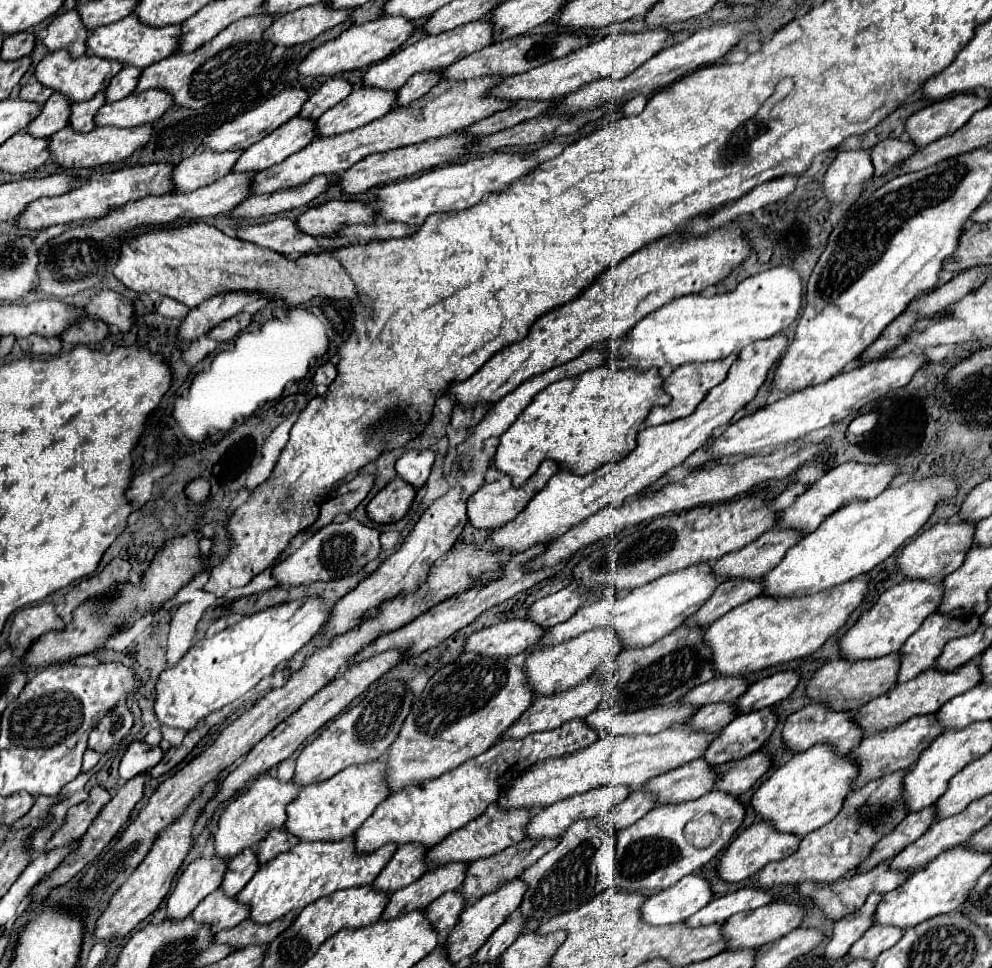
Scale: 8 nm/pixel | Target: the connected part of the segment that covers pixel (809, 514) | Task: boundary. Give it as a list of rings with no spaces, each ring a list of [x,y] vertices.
[[[860,462],[840,464],[840,466],[832,468],[830,472],[826,472],[818,482],[814,482],[802,496],[798,496],[796,502],[790,508],[786,508],[786,510],[780,512],[778,528],[794,526],[796,530],[806,530],[806,534],[810,534],[830,514],[834,514],[836,510],[840,510],[848,502],[876,498],[880,492],[884,492],[888,488],[888,484],[892,482],[892,478],[898,472],[900,472],[898,464],[886,464],[886,462],[882,462],[882,464],[860,464]]]

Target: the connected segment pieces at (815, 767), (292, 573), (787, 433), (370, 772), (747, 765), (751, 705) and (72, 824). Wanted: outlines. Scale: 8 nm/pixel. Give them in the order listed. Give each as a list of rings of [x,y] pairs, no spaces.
[[[816,744],[810,750],[794,754],[790,762],[780,766],[752,796],[752,808],[782,832],[806,836],[828,824],[842,808],[850,792],[850,784],[858,776],[858,766],[848,754],[838,754],[834,746]]]
[[[346,520],[342,524],[328,524],[312,534],[292,556],[272,568],[272,576],[280,582],[280,586],[300,586],[306,582],[328,582],[330,578],[352,576],[362,570],[372,558],[380,554],[380,532],[360,524],[358,520]]]
[[[906,354],[902,358],[884,358],[880,362],[868,362],[852,372],[842,372],[834,376],[830,382],[824,382],[822,386],[808,386],[800,390],[798,394],[790,394],[774,404],[768,404],[754,414],[744,416],[742,420],[728,426],[728,430],[716,438],[710,440],[710,446],[714,450],[714,462],[720,462],[728,456],[748,456],[754,450],[760,450],[764,446],[778,446],[786,444],[790,440],[798,440],[806,436],[812,430],[824,428],[828,424],[840,422],[846,416],[860,410],[870,400],[880,398],[882,394],[906,386],[912,376],[926,364],[926,356],[922,354]]]
[[[386,756],[366,764],[354,764],[320,784],[304,786],[300,796],[288,806],[286,828],[300,840],[346,838],[352,836],[368,816],[372,816],[376,806],[388,798],[388,794],[390,786],[386,784]]]
[[[756,750],[754,754],[742,758],[742,760],[732,760],[716,768],[718,772],[718,782],[716,790],[730,792],[734,796],[750,790],[772,766],[772,756],[764,754],[762,750]]]
[[[784,670],[784,672],[776,672],[764,680],[758,680],[756,684],[752,684],[748,688],[748,692],[744,696],[740,696],[736,700],[738,712],[752,712],[752,710],[760,710],[766,706],[772,706],[784,698],[788,698],[794,688],[800,682],[800,674],[796,670]]]
[[[94,786],[90,790],[90,796],[86,802],[76,804],[68,810],[62,826],[54,832],[54,836],[46,844],[46,850],[70,846],[70,844],[78,842],[84,836],[84,832],[88,830],[88,826],[92,824],[92,820],[98,816],[98,812],[110,802],[110,798],[112,798],[112,794],[108,790]]]

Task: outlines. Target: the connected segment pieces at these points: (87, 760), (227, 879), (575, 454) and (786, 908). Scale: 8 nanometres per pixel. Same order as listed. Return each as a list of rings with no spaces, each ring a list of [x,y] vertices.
[[[88,748],[83,755],[81,772],[86,773],[90,771],[93,767],[96,766],[100,758],[101,754]]]
[[[252,848],[244,850],[242,854],[236,854],[228,862],[228,870],[222,880],[222,888],[226,890],[226,894],[236,896],[252,880],[252,876],[258,872],[258,868],[260,868],[258,852],[254,852]]]
[[[600,366],[586,370],[574,378],[564,378],[534,396],[534,400],[524,408],[516,422],[500,436],[496,448],[494,466],[512,478],[514,486],[522,486],[544,460],[556,462],[560,468],[570,470],[572,474],[588,474],[598,466],[614,460],[622,460],[636,446],[636,434],[642,428],[652,406],[668,404],[670,396],[662,390],[662,378],[658,370],[636,372],[636,370],[610,370],[610,366]]]
[[[772,902],[766,904],[762,908],[750,910],[750,912],[740,912],[734,914],[730,920],[726,920],[722,932],[724,938],[728,940],[728,948],[738,950],[738,948],[760,948],[772,940],[778,940],[782,936],[786,936],[788,932],[792,932],[794,928],[798,928],[804,920],[804,908],[800,904],[794,902]]]

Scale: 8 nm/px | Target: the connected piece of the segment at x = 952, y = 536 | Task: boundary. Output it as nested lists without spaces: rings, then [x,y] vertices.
[[[940,520],[928,530],[924,530],[918,538],[914,538],[910,544],[906,544],[902,556],[898,558],[898,568],[906,574],[906,578],[918,578],[918,580],[930,580],[936,582],[950,572],[958,570],[974,546],[974,528],[976,524],[964,522],[964,520]]]

